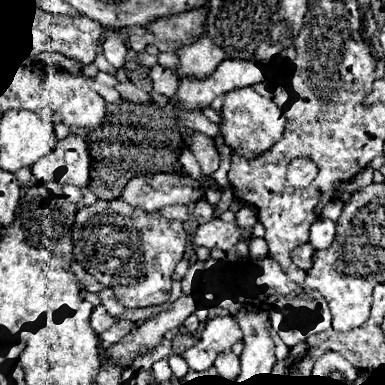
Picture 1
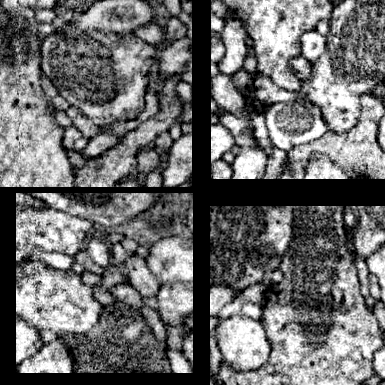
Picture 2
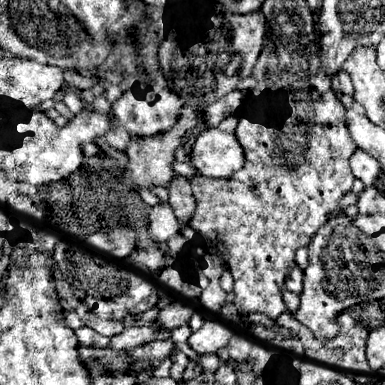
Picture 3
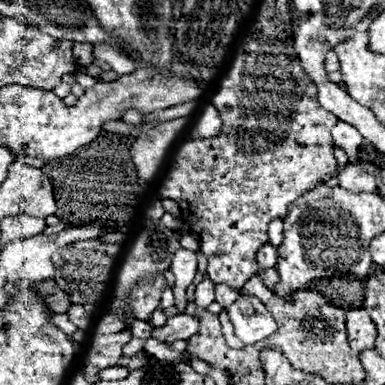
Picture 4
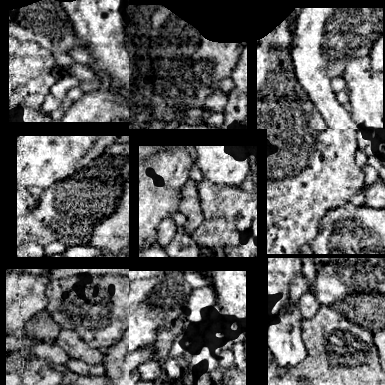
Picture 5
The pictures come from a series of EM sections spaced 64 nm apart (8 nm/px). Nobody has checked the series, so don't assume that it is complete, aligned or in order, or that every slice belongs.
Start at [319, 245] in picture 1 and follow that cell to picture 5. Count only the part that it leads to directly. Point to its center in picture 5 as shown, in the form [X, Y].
[284, 332]

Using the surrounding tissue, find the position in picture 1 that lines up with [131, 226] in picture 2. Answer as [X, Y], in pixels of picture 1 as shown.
[146, 29]

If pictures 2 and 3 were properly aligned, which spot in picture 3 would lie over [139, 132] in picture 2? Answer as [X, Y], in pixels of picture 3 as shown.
[156, 325]

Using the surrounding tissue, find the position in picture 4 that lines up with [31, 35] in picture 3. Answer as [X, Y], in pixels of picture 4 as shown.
[46, 8]

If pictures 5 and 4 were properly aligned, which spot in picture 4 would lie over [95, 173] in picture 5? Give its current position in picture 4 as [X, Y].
[98, 150]

